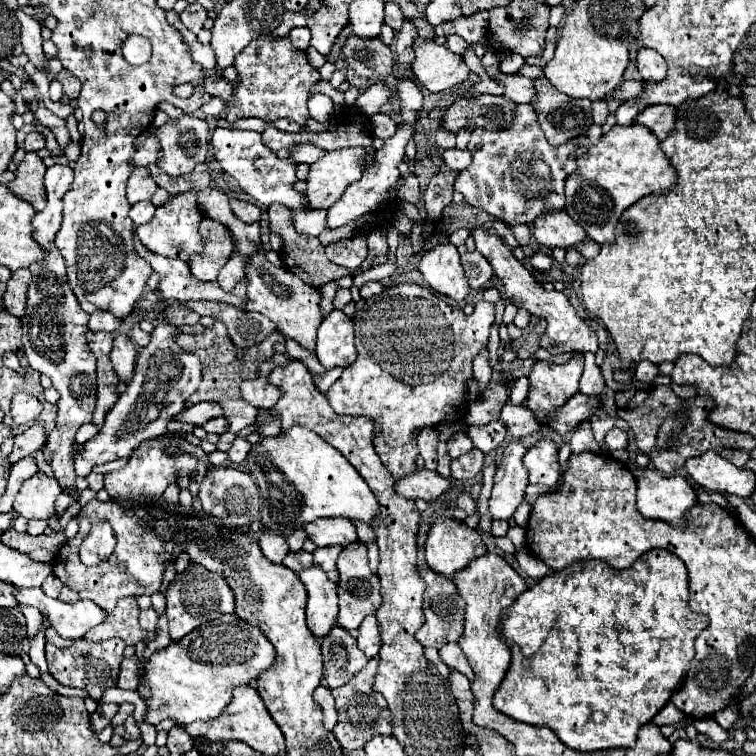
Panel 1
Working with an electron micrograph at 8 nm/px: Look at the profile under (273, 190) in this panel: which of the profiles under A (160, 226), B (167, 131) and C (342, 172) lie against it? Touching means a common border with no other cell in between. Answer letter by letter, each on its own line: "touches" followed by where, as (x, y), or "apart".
A: apart
B: touches (209, 145)
C: touches (304, 201)

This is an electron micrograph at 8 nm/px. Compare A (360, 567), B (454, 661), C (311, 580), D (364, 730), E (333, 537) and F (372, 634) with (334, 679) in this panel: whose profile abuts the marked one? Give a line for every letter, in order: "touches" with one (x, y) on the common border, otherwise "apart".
A: touches (341, 626)
B: apart
C: touches (329, 632)
D: touches (353, 676)
E: apart
F: touches (361, 650)

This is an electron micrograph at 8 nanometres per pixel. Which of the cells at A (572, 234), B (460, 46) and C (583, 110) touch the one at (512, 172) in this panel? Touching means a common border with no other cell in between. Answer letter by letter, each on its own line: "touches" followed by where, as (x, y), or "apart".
A: touches (544, 211)
B: apart
C: touches (544, 133)

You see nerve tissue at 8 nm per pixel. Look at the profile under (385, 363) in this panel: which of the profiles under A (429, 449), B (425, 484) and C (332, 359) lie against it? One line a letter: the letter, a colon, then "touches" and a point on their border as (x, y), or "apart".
A: touches (416, 443)
B: touches (405, 475)
C: touches (354, 345)

